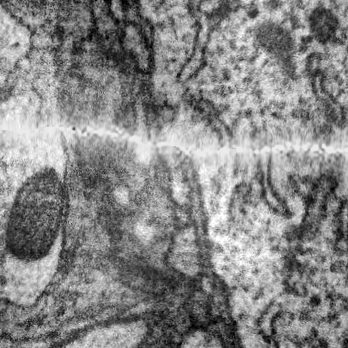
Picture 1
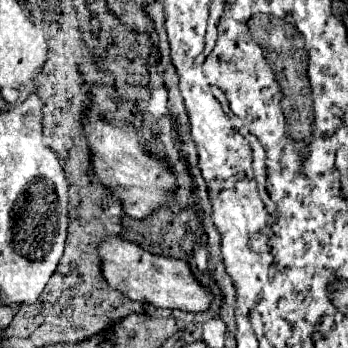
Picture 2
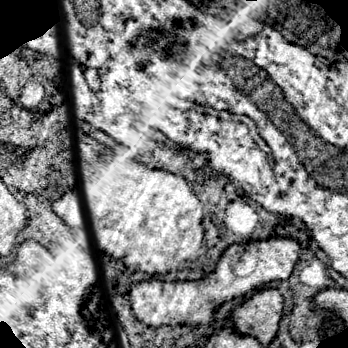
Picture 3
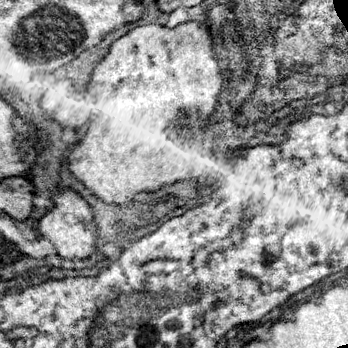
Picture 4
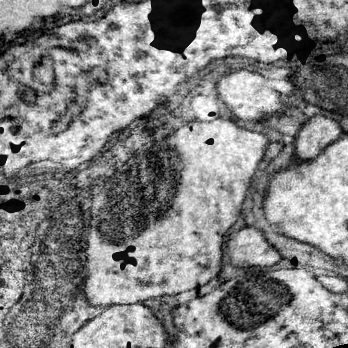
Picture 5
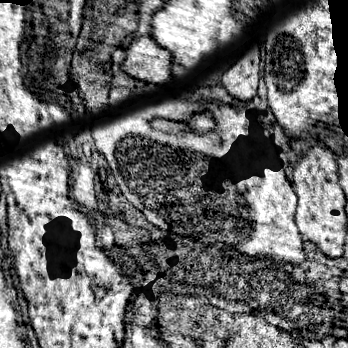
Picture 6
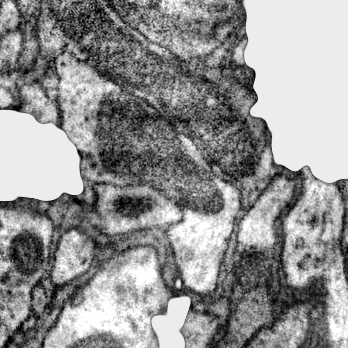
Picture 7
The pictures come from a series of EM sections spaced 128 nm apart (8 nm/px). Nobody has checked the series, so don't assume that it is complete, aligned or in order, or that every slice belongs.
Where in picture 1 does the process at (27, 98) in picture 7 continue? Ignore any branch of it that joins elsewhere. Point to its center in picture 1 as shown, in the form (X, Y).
(5, 40)

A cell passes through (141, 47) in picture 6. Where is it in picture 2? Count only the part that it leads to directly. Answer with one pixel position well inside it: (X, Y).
(139, 337)

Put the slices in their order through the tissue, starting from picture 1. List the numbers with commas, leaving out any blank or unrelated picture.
1, 2, 3, 4, 5, 6, 7

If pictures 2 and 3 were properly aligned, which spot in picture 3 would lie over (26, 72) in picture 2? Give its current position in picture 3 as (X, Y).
(3, 217)

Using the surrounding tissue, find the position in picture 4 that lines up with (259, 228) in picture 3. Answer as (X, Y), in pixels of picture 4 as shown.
(85, 223)

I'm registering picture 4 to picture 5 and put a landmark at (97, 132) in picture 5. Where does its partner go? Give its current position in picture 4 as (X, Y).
(241, 203)

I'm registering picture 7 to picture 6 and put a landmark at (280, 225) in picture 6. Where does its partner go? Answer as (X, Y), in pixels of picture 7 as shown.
(78, 106)

